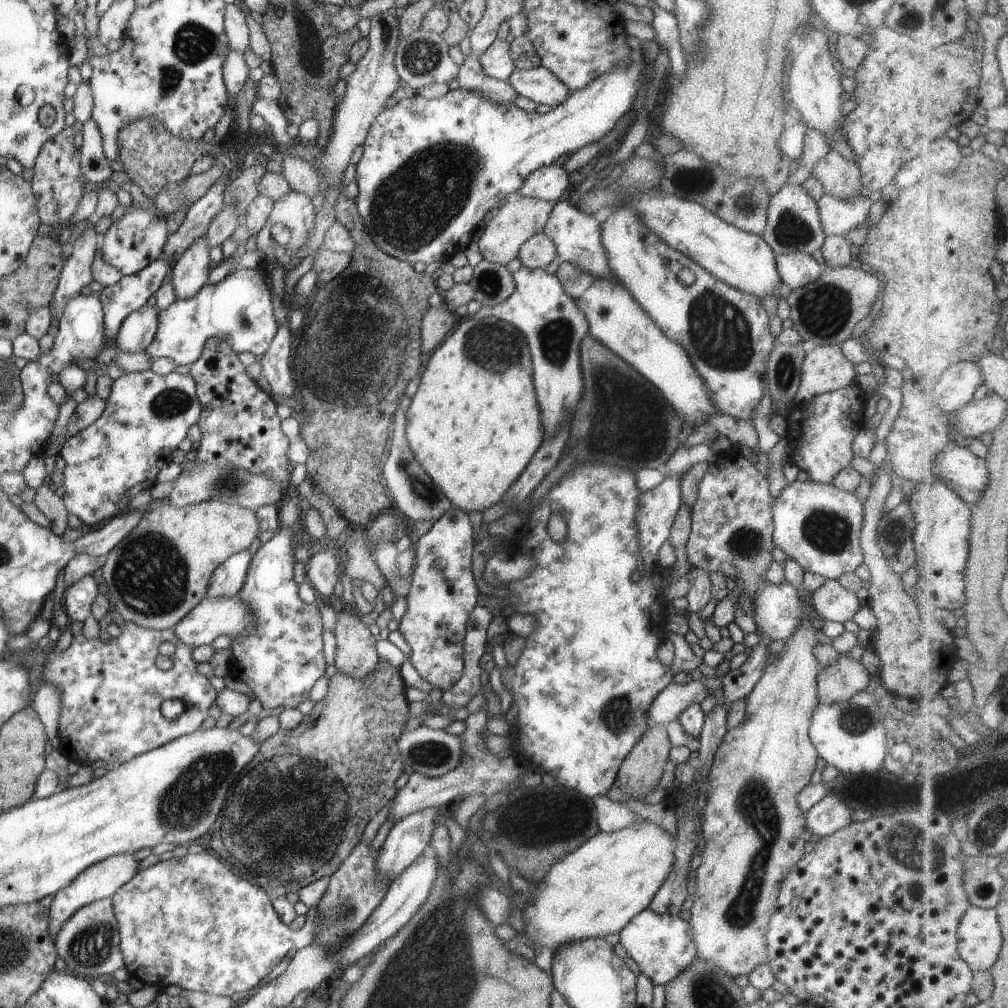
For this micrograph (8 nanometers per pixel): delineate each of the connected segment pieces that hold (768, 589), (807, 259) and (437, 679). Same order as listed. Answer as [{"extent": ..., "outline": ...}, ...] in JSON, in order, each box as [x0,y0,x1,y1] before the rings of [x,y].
[{"extent":[751,581,801,641],"outline":[[[765,581],[754,596],[751,602],[757,632],[771,641],[789,638],[801,622],[797,590],[787,581],[777,585]]]},{"extent":[775,251,825,290],"outline":[[[800,251],[775,256],[775,268],[782,285],[788,290],[813,282],[825,270],[811,255]]]},{"extent":[397,506,479,692],"outline":[[[451,506],[425,534],[413,539],[411,581],[405,594],[406,608],[397,626],[397,632],[411,649],[408,657],[411,666],[425,682],[442,692],[461,678],[465,622],[479,595],[471,572],[474,540],[467,515]]]}]

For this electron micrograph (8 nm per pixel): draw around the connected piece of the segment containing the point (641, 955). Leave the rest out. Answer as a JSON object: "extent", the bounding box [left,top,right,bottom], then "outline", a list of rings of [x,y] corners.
{"extent":[619,907,695,985],"outline":[[[648,907],[634,914],[633,918],[619,931],[619,942],[625,949],[626,956],[634,960],[640,972],[647,976],[654,985],[664,985],[689,966],[695,954],[695,946],[691,937],[691,926],[689,922],[683,921],[677,916],[661,915],[651,912]]]}

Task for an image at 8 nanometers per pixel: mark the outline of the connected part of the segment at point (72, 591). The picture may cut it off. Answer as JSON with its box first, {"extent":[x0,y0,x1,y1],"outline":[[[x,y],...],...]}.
{"extent":[61,576,97,622],"outline":[[[83,576],[64,590],[61,606],[69,621],[83,622],[90,615],[93,599],[97,598],[97,585],[91,576]]]}

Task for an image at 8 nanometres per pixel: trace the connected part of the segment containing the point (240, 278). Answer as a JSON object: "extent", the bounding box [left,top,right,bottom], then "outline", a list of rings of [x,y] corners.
{"extent":[144,269,277,366],"outline":[[[236,269],[213,286],[205,283],[193,298],[189,298],[189,300],[175,299],[165,310],[158,311],[157,330],[144,352],[152,360],[161,357],[171,358],[176,365],[185,364],[187,366],[199,358],[205,341],[215,337],[227,342],[233,352],[251,352],[251,354],[259,355],[269,348],[276,330],[277,322],[273,317],[270,293],[257,270]]]}

